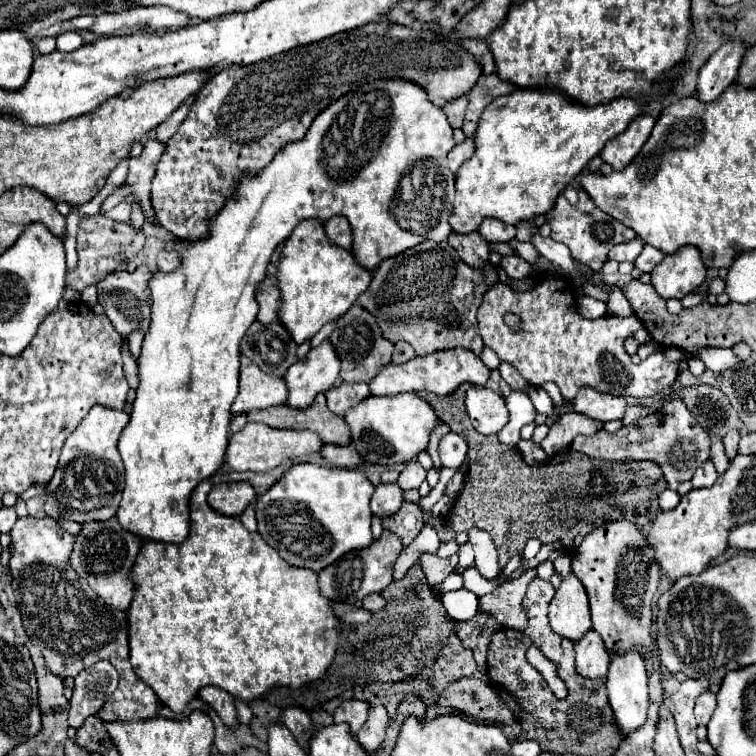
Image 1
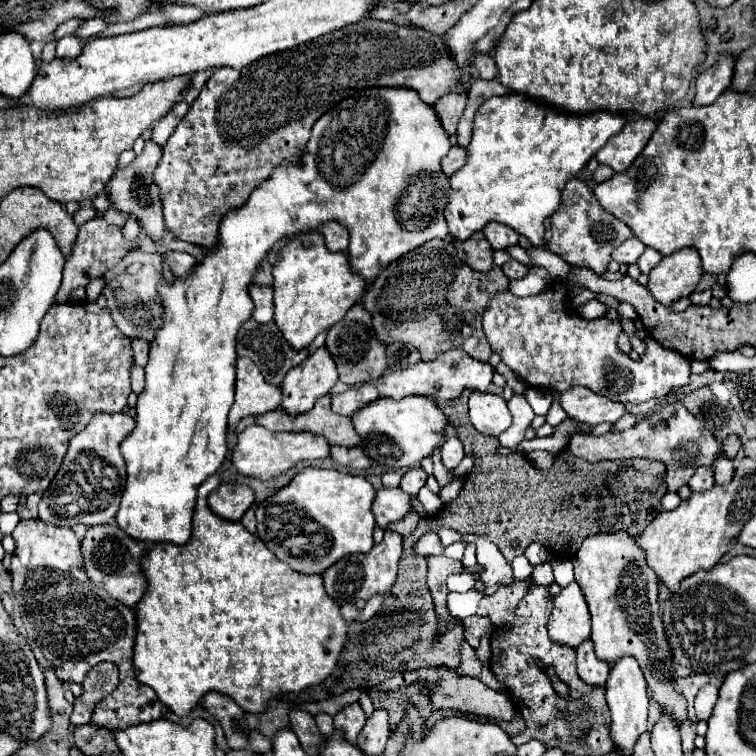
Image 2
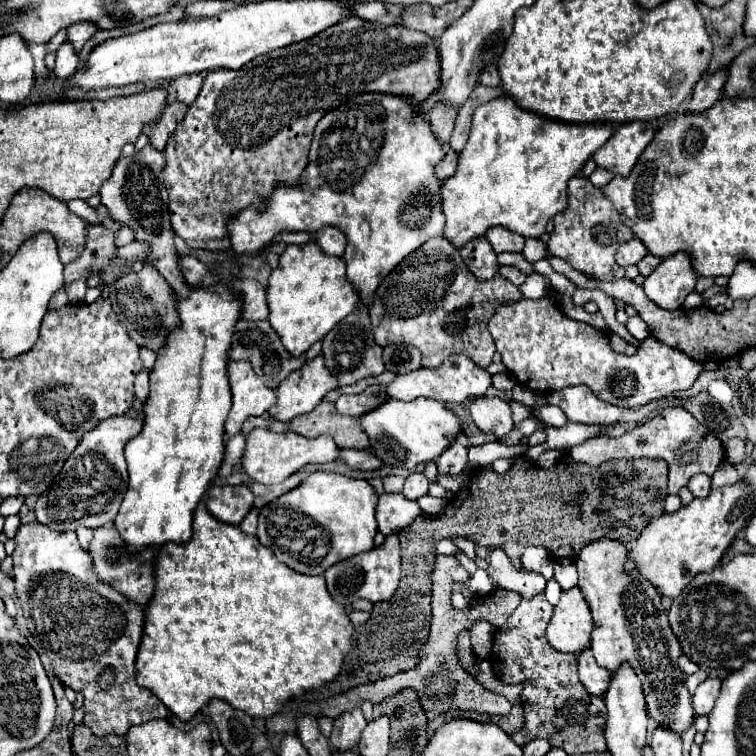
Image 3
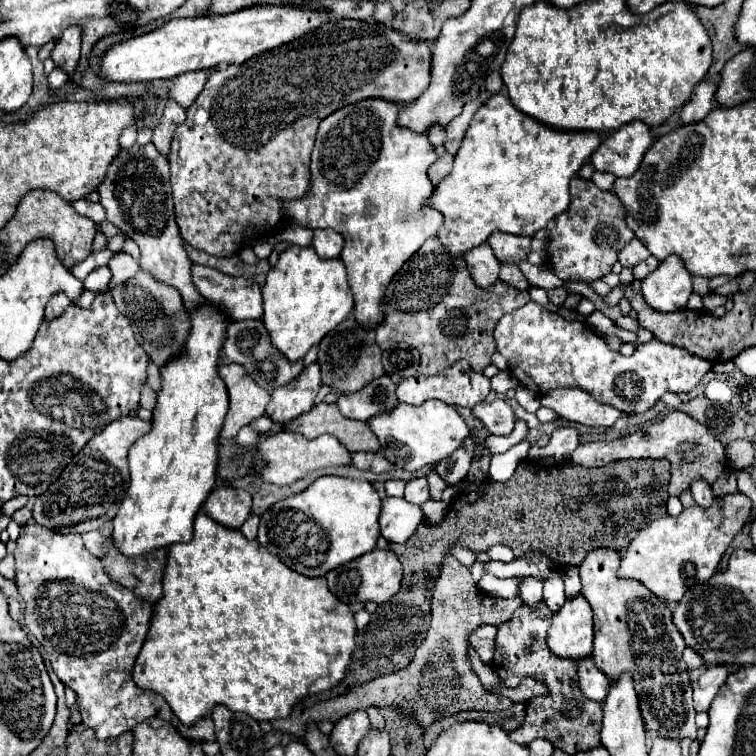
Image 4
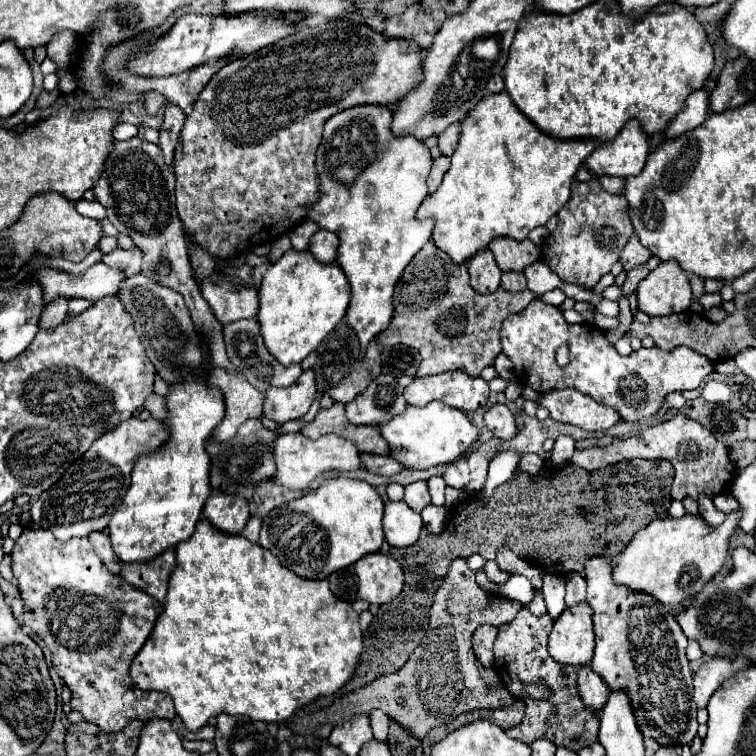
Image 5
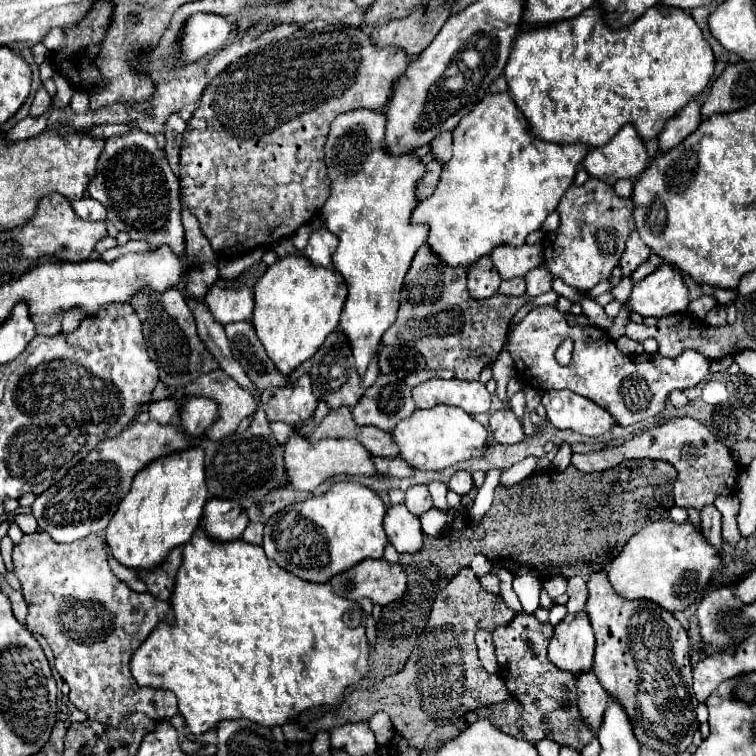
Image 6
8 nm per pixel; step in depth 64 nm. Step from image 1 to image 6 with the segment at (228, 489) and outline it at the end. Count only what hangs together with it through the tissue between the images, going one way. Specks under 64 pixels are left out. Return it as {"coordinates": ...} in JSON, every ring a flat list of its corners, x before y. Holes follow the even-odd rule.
{"coordinates":[[210,498,204,506,204,522,208,536,220,542,236,540,242,536,244,528,248,524,246,510,232,500,224,498]]}

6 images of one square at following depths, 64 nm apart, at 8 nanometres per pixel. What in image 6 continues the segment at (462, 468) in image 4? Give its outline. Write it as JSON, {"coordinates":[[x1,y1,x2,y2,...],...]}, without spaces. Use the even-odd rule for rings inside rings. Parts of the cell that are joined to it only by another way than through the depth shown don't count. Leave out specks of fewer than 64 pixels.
{"coordinates":[[456,470,452,476,450,476,450,482,448,482,448,488,466,496,470,490,472,490,472,478,470,478,470,472,466,470]]}

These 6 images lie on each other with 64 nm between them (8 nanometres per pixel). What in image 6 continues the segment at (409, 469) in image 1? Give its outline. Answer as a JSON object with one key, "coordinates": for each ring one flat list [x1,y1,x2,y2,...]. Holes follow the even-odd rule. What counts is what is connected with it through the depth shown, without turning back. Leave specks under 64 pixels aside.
{"coordinates":[[414,484,414,486,410,486,408,490,406,490,406,508,412,512,412,514,416,514,416,516,420,516,422,512,426,512,426,510,430,510,432,508,432,498,430,498,430,492,428,492,428,488,424,486,424,484]]}

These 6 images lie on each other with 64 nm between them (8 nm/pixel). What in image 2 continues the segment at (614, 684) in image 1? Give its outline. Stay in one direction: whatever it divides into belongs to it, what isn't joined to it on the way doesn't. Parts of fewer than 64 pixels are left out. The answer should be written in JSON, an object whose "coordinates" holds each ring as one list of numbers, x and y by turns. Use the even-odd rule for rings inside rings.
{"coordinates":[[624,656,620,658,612,668,610,668,610,676,606,682,606,702,610,708,610,716,612,716,612,740,616,744,618,750,624,750,624,754,632,754,632,746,638,740,638,736,642,732,646,732,646,718,648,718,648,688,646,688,646,680,644,674,640,672,640,664,636,662,636,658]]}

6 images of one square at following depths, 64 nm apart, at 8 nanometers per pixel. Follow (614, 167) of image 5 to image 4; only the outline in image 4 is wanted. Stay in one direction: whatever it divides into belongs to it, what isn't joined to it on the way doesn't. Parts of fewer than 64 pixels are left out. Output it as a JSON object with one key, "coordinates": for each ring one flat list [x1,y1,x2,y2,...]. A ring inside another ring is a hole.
{"coordinates":[[640,120,624,124,620,130,608,134,590,162,600,172,612,172,614,176,632,176,642,162,644,152,652,144,650,126]]}

